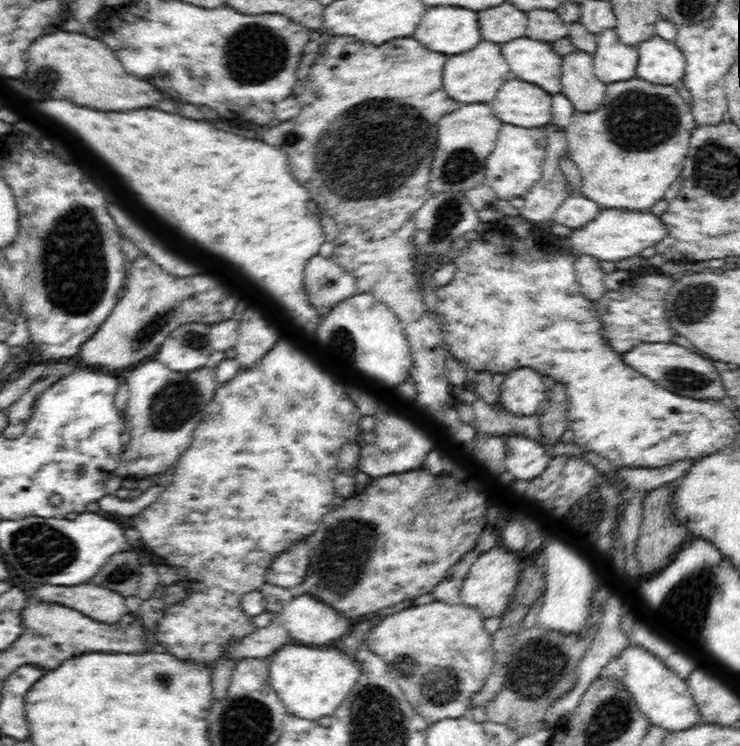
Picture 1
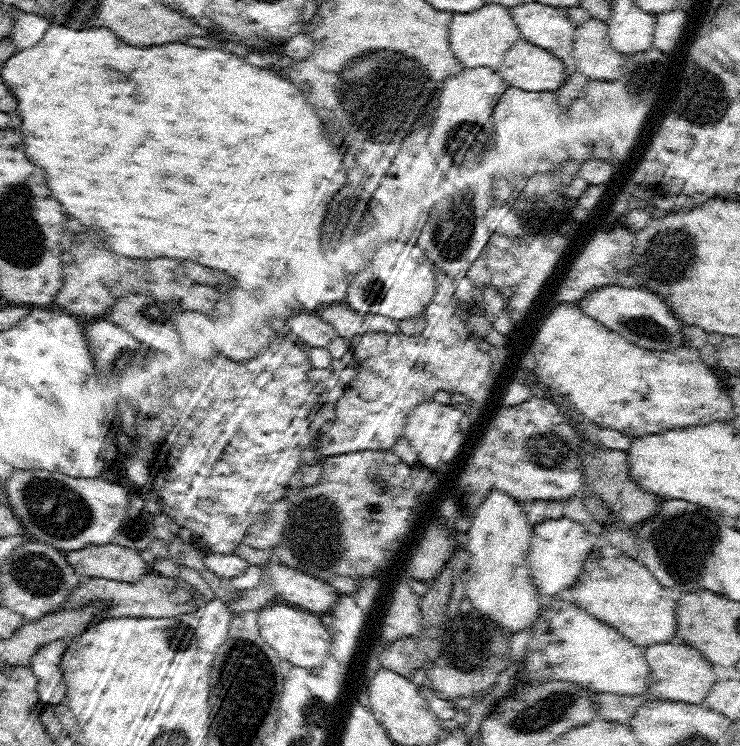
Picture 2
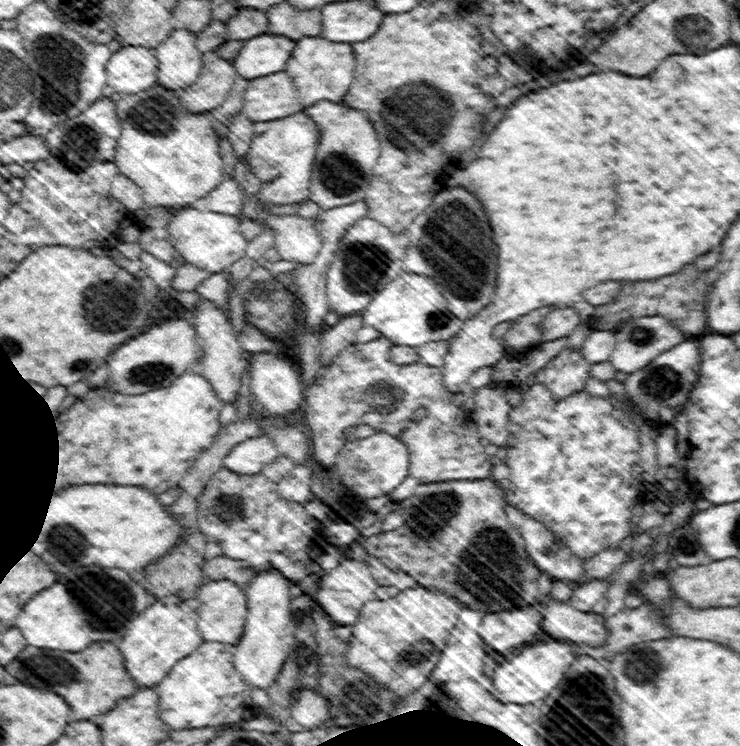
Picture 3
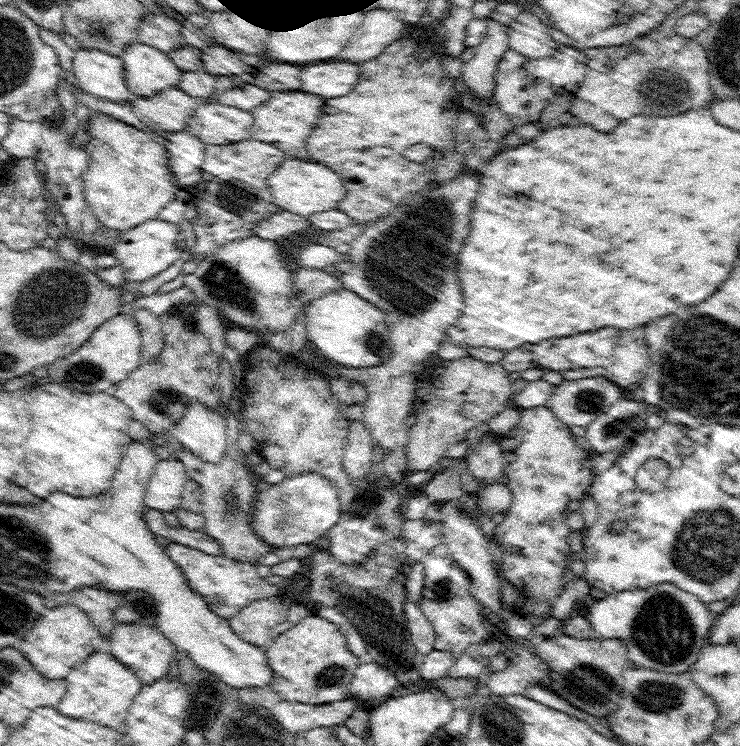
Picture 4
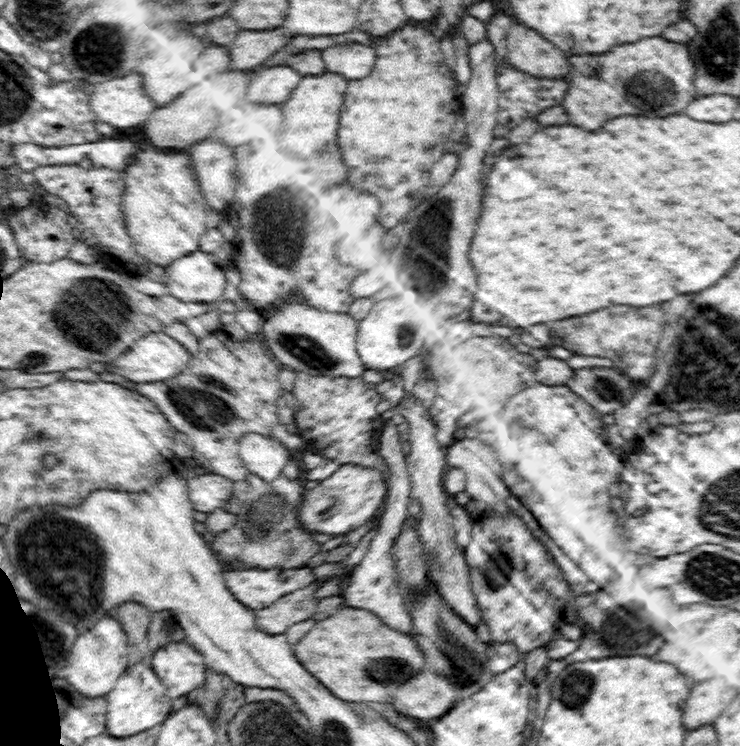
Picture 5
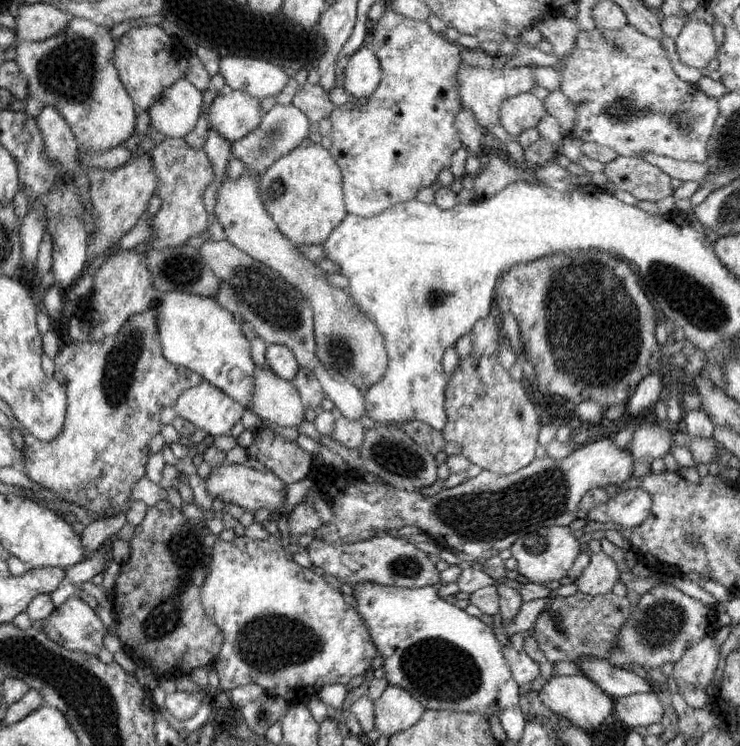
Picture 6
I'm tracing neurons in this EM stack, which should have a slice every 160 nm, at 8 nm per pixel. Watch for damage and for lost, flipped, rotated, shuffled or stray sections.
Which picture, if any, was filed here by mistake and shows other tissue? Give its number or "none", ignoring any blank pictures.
6

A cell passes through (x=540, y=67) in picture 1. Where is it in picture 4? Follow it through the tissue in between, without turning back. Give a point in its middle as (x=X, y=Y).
(x=244, y=99)

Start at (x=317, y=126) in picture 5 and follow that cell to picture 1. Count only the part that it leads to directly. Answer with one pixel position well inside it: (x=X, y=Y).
(x=476, y=77)

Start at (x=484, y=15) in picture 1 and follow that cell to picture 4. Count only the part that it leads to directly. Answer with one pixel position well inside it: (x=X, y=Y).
(x=275, y=79)

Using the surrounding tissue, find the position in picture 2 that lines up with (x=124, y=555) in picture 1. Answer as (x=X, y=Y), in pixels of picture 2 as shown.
(x=133, y=516)

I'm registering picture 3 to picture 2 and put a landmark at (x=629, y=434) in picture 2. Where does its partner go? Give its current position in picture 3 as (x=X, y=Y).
(x=144, y=489)

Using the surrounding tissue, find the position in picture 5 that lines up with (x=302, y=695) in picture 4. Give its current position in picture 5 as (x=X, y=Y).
(x=329, y=685)

